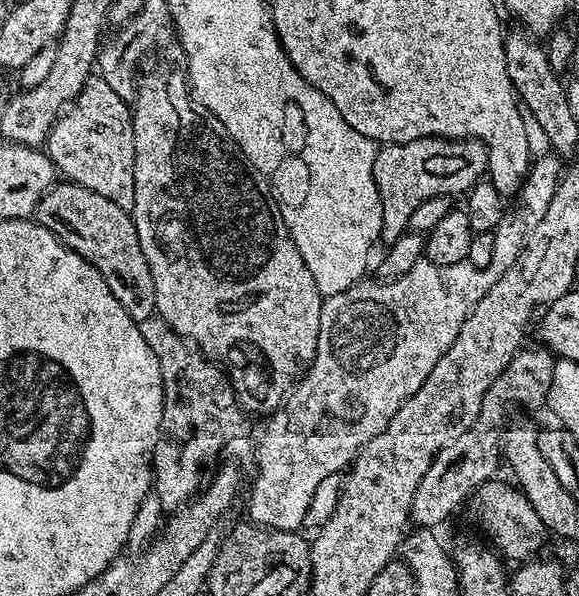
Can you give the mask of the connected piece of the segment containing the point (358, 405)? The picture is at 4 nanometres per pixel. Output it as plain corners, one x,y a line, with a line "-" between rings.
556,153
536,156
530,162
521,188
493,232
495,253
491,253
491,261
487,265
476,267
466,261
440,268
422,261
413,266
411,273
403,273
403,277
373,283
362,281
343,293
328,296
322,302
315,357
300,382
286,395
285,402
268,416
266,423
269,424
257,447
257,476
253,479
253,492
249,495
248,518
252,522
259,527
270,527
272,531
297,531
304,524
316,487
326,477
341,475
352,464
357,452
387,429
391,417
395,417
402,405
420,389
423,381
427,381
439,357
451,349
455,337
459,337
459,329
463,329
463,321
467,321
475,305
479,305
491,285
495,285
495,281
499,281
511,265
515,265
529,240
529,234
547,214
562,174
563,159

